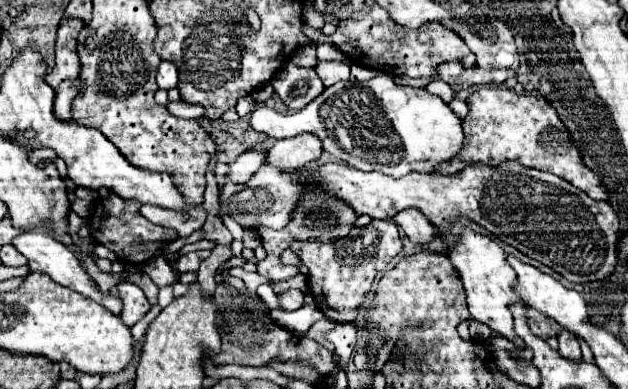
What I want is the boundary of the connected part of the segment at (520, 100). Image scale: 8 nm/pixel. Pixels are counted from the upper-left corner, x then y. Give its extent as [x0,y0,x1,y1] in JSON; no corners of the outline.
[440,87,606,199]

